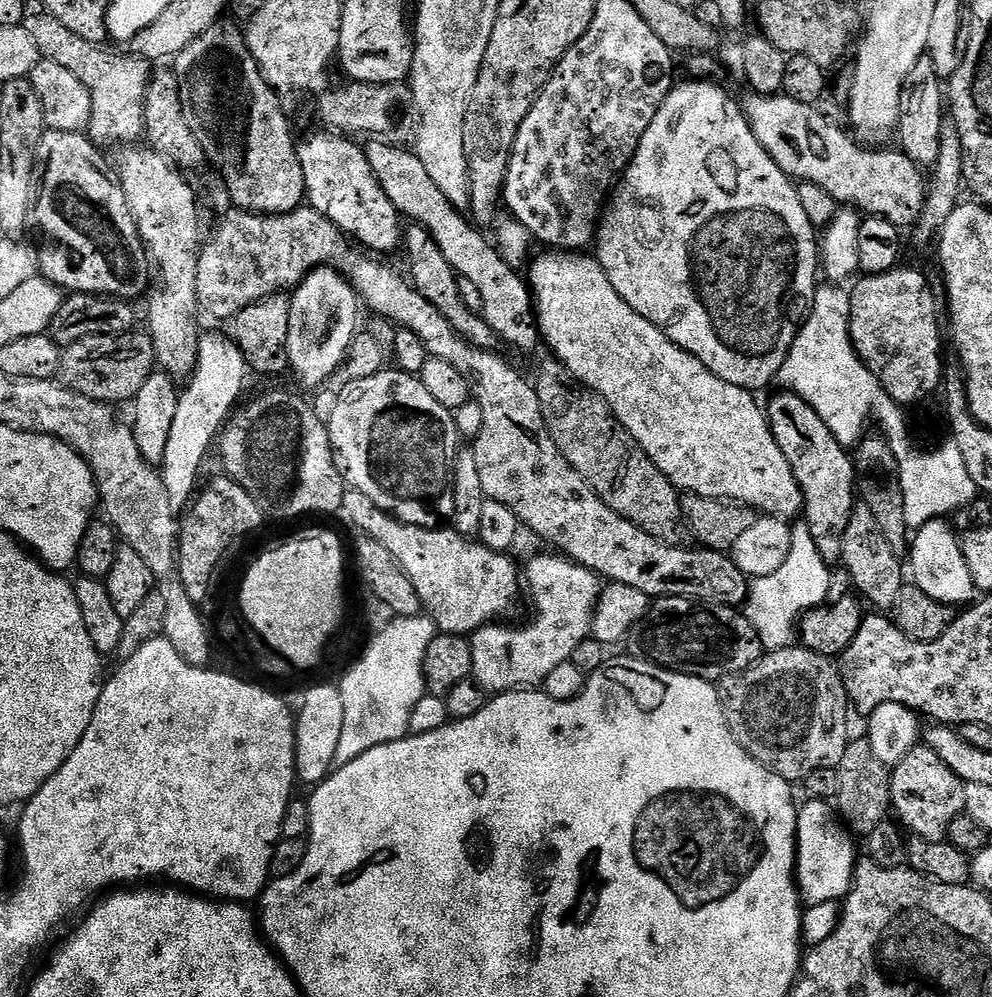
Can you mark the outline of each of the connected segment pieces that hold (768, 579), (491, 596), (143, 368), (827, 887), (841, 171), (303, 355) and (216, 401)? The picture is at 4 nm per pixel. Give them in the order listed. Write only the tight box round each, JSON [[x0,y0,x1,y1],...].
[[746,523,832,653],[342,488,522,636],[58,330,156,406],[796,798,858,946],[742,94,926,230],[288,268,362,388],[160,332,248,514]]

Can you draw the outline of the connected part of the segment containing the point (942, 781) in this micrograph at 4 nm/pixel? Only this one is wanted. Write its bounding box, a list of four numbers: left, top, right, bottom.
[891,746,966,842]

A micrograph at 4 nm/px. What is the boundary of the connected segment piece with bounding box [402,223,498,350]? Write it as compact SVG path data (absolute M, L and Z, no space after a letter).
M409 223L402 232L402 248L403 251L408 251L408 260L412 263L410 283L418 290L418 294L422 294L422 298L426 298L426 302L430 302L430 306L434 306L434 310L438 310L438 314L442 314L446 322L450 322L452 329L466 342L470 342L476 348L495 349L498 341L494 330L490 330L481 313L470 310L470 306L462 302L456 285L458 277L452 271L450 262L442 258L442 250L438 250L430 230L426 230L421 224Z

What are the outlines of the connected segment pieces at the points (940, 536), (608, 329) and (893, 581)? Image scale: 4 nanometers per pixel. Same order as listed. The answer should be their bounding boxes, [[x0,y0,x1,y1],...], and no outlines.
[[908,518,976,608],[526,250,804,522],[842,502,906,609]]

